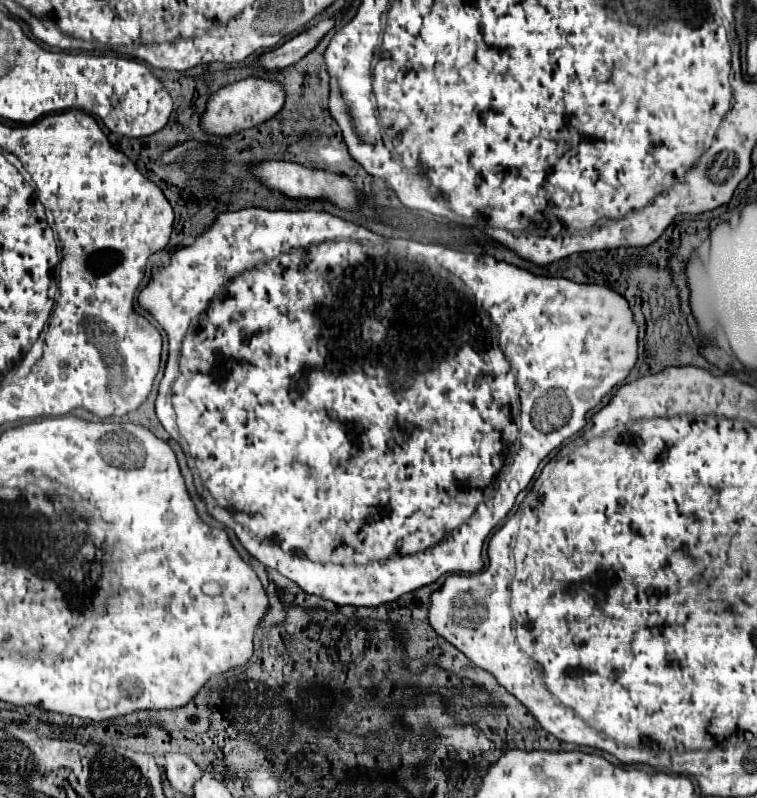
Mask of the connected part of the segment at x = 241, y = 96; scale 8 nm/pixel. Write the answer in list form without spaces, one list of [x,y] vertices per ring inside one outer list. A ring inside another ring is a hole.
[[[242,79],[230,85],[224,85],[206,101],[206,109],[200,117],[204,131],[218,137],[230,137],[244,129],[252,129],[268,119],[272,119],[284,105],[284,89],[278,83],[264,83],[264,79]]]

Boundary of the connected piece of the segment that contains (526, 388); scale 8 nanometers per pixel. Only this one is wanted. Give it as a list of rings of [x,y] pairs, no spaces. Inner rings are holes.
[[[240,209],[240,211],[234,211],[234,213],[220,213],[220,215],[218,215],[218,217],[216,217],[216,221],[214,221],[214,223],[212,223],[212,225],[210,225],[210,227],[208,227],[208,229],[206,229],[206,231],[204,231],[204,233],[200,233],[200,235],[198,235],[198,237],[196,237],[196,241],[194,241],[194,243],[192,243],[192,245],[188,245],[188,247],[182,247],[182,249],[178,249],[178,251],[176,251],[176,253],[174,253],[174,255],[172,255],[172,257],[170,257],[170,261],[168,261],[168,263],[166,263],[166,265],[162,265],[162,267],[154,267],[154,271],[152,271],[152,279],[150,279],[150,283],[148,283],[148,285],[146,285],[146,287],[144,287],[144,289],[142,289],[142,293],[140,293],[140,297],[138,297],[138,301],[140,301],[140,305],[142,305],[142,307],[144,307],[144,309],[148,309],[148,311],[150,311],[150,315],[152,315],[152,317],[154,317],[154,319],[156,319],[156,321],[158,321],[158,323],[160,323],[160,325],[162,325],[162,329],[164,329],[164,331],[166,331],[166,335],[167,335],[167,337],[168,337],[168,343],[169,343],[169,355],[168,355],[168,367],[166,367],[166,373],[164,373],[164,375],[178,375],[178,377],[176,377],[176,381],[172,381],[172,395],[170,395],[170,397],[172,397],[172,407],[174,407],[174,413],[176,413],[176,425],[178,425],[178,427],[176,427],[176,429],[178,429],[178,431],[180,431],[180,435],[182,435],[182,437],[184,437],[184,439],[186,439],[186,443],[188,443],[188,453],[190,453],[190,455],[192,455],[192,457],[194,457],[194,463],[196,463],[196,469],[198,469],[198,473],[200,473],[200,479],[202,479],[202,483],[204,483],[204,485],[206,485],[206,489],[208,489],[208,491],[210,491],[210,495],[212,495],[212,497],[214,497],[214,499],[216,499],[216,503],[218,503],[218,505],[220,505],[220,507],[224,507],[224,509],[228,509],[228,511],[230,511],[230,515],[232,515],[232,517],[233,517],[233,519],[234,519],[234,521],[235,521],[235,523],[236,523],[236,524],[237,524],[237,525],[230,525],[230,527],[232,527],[232,529],[234,529],[234,532],[235,532],[235,534],[236,534],[236,536],[237,536],[237,538],[238,538],[238,539],[239,539],[239,541],[240,541],[240,542],[241,542],[241,544],[242,544],[242,545],[243,545],[243,546],[244,546],[244,547],[246,547],[246,549],[248,549],[248,553],[250,553],[250,555],[252,555],[252,557],[256,557],[256,559],[258,559],[258,561],[262,561],[262,563],[264,563],[264,565],[268,565],[268,567],[272,567],[272,569],[276,569],[276,571],[278,571],[278,573],[280,573],[280,575],[284,575],[284,577],[288,577],[288,579],[290,579],[290,581],[294,581],[294,583],[296,583],[296,585],[298,585],[298,587],[300,587],[300,589],[304,589],[304,591],[306,591],[306,593],[310,593],[310,595],[316,595],[316,597],[322,597],[322,599],[328,599],[328,601],[334,601],[334,603],[336,603],[336,605],[354,605],[354,607],[360,607],[360,605],[382,605],[382,603],[388,603],[388,601],[396,601],[396,599],[398,599],[398,597],[400,597],[400,595],[404,595],[404,593],[410,593],[410,591],[414,591],[414,589],[420,589],[420,587],[424,587],[424,585],[430,585],[430,583],[434,583],[434,581],[436,581],[436,579],[438,579],[438,577],[440,577],[440,575],[444,575],[444,573],[450,573],[450,571],[462,571],[462,573],[476,573],[476,571],[480,571],[480,569],[482,569],[482,567],[484,567],[484,561],[482,561],[482,545],[484,545],[484,539],[486,539],[486,535],[488,535],[488,533],[490,533],[490,531],[492,531],[492,527],[496,527],[496,525],[498,525],[498,523],[500,523],[500,521],[502,521],[502,519],[504,519],[504,517],[506,517],[506,515],[508,515],[508,511],[510,511],[510,509],[512,509],[512,505],[514,505],[514,499],[516,499],[516,495],[518,495],[518,493],[520,493],[520,491],[522,491],[522,489],[526,489],[526,485],[528,485],[528,483],[530,483],[530,479],[532,479],[532,477],[534,477],[534,473],[536,473],[536,469],[538,469],[538,463],[540,463],[540,461],[542,461],[542,459],[544,459],[544,457],[546,457],[546,455],[548,455],[548,453],[550,453],[550,451],[552,451],[552,449],[558,449],[558,447],[559,447],[559,446],[560,446],[560,445],[562,445],[562,443],[563,443],[563,442],[564,442],[564,441],[566,441],[566,440],[568,440],[568,439],[570,439],[570,438],[571,438],[571,437],[572,437],[572,435],[574,435],[574,433],[578,433],[578,431],[580,431],[580,429],[582,429],[582,427],[584,427],[584,425],[586,425],[586,423],[584,423],[584,419],[586,419],[586,413],[588,413],[588,411],[590,411],[590,409],[594,409],[594,407],[598,407],[598,405],[600,405],[600,401],[602,401],[602,397],[604,397],[604,395],[606,395],[606,393],[610,393],[610,391],[612,391],[612,387],[616,387],[616,385],[618,385],[618,383],[622,383],[622,381],[624,381],[624,379],[626,379],[626,377],[628,377],[628,373],[630,373],[630,369],[632,369],[632,367],[634,367],[634,363],[636,363],[636,359],[638,359],[638,351],[636,351],[636,349],[638,349],[638,345],[636,345],[636,339],[638,339],[638,327],[636,327],[636,323],[634,323],[634,319],[632,319],[632,311],[630,311],[630,307],[628,307],[628,301],[626,301],[626,299],[624,299],[624,297],[622,297],[622,295],[618,295],[618,293],[616,293],[616,291],[612,291],[612,289],[608,289],[608,287],[602,287],[602,285],[586,285],[586,283],[574,283],[574,281],[568,281],[568,279],[560,279],[560,277],[546,277],[546,276],[542,276],[542,275],[534,275],[534,273],[530,273],[530,271],[526,271],[526,269],[520,269],[520,267],[514,267],[514,265],[510,265],[510,263],[506,263],[506,261],[498,261],[498,259],[494,259],[494,257],[490,257],[490,255],[474,255],[474,253],[460,253],[460,251],[458,251],[458,249],[452,249],[452,247],[446,247],[446,245],[440,245],[440,243],[424,243],[424,241],[418,241],[418,239],[412,239],[412,237],[400,237],[400,227],[398,227],[398,231],[392,231],[392,233],[380,233],[380,231],[371,231],[371,230],[370,230],[370,229],[368,229],[368,228],[367,228],[367,227],[364,227],[364,226],[363,226],[363,225],[354,225],[354,223],[348,223],[348,221],[344,221],[344,219],[340,219],[340,217],[338,217],[338,216],[336,216],[336,215],[332,215],[332,214],[330,214],[330,213],[328,213],[328,212],[326,212],[326,211],[287,211],[287,210],[276,210],[276,211],[268,211],[268,209]],[[220,293],[222,293],[222,299],[224,299],[224,301],[222,301],[222,299],[220,299],[220,303],[214,303],[214,307],[212,307],[212,311],[208,311],[208,313],[204,313],[204,311],[206,311],[206,309],[208,309],[208,305],[210,305],[210,303],[212,303],[212,299],[214,299],[214,297],[218,297],[218,295],[220,295]],[[516,385],[518,385],[518,395],[519,395],[519,398],[520,398],[520,414],[519,414],[519,427],[520,427],[520,435],[521,435],[521,436],[520,436],[520,438],[519,438],[519,439],[518,439],[518,441],[519,441],[519,442],[520,442],[520,443],[518,443],[518,447],[516,447],[516,453],[514,453],[514,457],[512,457],[512,451],[506,451],[506,431],[502,431],[502,427],[506,427],[506,425],[508,425],[508,423],[514,423],[514,425],[516,425],[516,417],[518,417],[518,413],[516,413],[516,409],[514,409],[514,415],[510,415],[510,407],[512,407],[512,403],[514,403],[514,401],[516,401],[516,399],[518,399],[518,395],[516,395]],[[446,405],[448,405],[448,411],[450,411],[450,409],[452,409],[452,415],[450,415],[450,417],[452,417],[452,419],[454,419],[454,421],[458,421],[458,423],[456,423],[456,429],[452,429],[452,431],[446,431],[446,427],[450,427],[450,423],[446,423]]]

